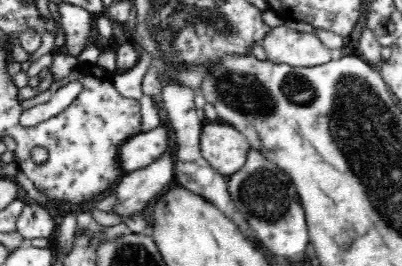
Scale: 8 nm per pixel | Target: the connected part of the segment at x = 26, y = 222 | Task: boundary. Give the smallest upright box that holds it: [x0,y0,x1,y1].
[17,203,58,241]

